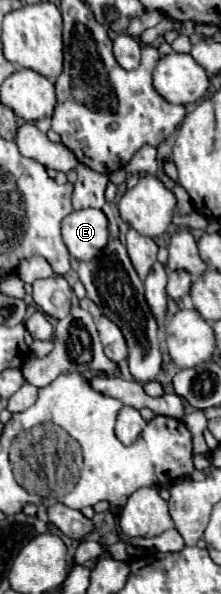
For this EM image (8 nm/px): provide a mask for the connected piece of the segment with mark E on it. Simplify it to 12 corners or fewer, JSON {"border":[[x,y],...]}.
{"border":[[103,210],[63,218],[63,240],[77,260],[93,260],[109,242]]}

